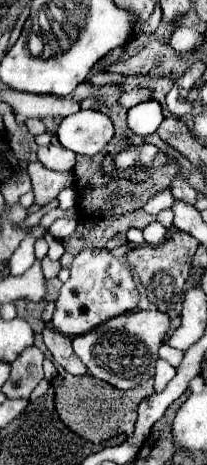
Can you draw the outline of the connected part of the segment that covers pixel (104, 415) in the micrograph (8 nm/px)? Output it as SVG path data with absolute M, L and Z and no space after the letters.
M56 365L58 375L61 377L59 384L55 386L55 408L59 418L79 436L83 436L89 442L107 442L109 438L117 434L131 436L137 422L137 406L143 398L153 394L153 380L147 380L141 386L135 386L127 392L117 390L115 386L109 386L107 382L101 382L93 378L91 374L85 376L73 376L67 374L63 368Z

